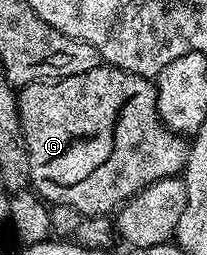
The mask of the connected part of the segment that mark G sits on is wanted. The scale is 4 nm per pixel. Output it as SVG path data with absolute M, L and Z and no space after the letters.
M98 65L75 77L28 83L20 88L17 112L29 154L29 181L32 190L46 204L70 206L81 217L109 215L133 195L160 179L180 176L189 160L186 140L169 130L157 116L157 89L152 78L127 73L118 67Z

